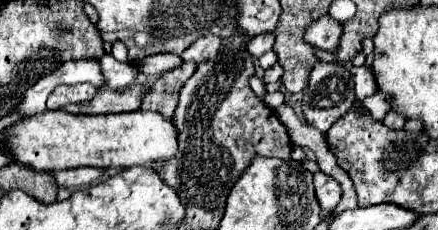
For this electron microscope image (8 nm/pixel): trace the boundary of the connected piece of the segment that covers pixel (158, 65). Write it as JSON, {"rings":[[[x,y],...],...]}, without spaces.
{"rings":[[[151,55],[151,57],[145,57],[141,61],[139,71],[141,73],[147,73],[147,75],[161,75],[161,73],[167,73],[175,67],[179,67],[183,63],[181,57],[171,57],[171,55]]]}

